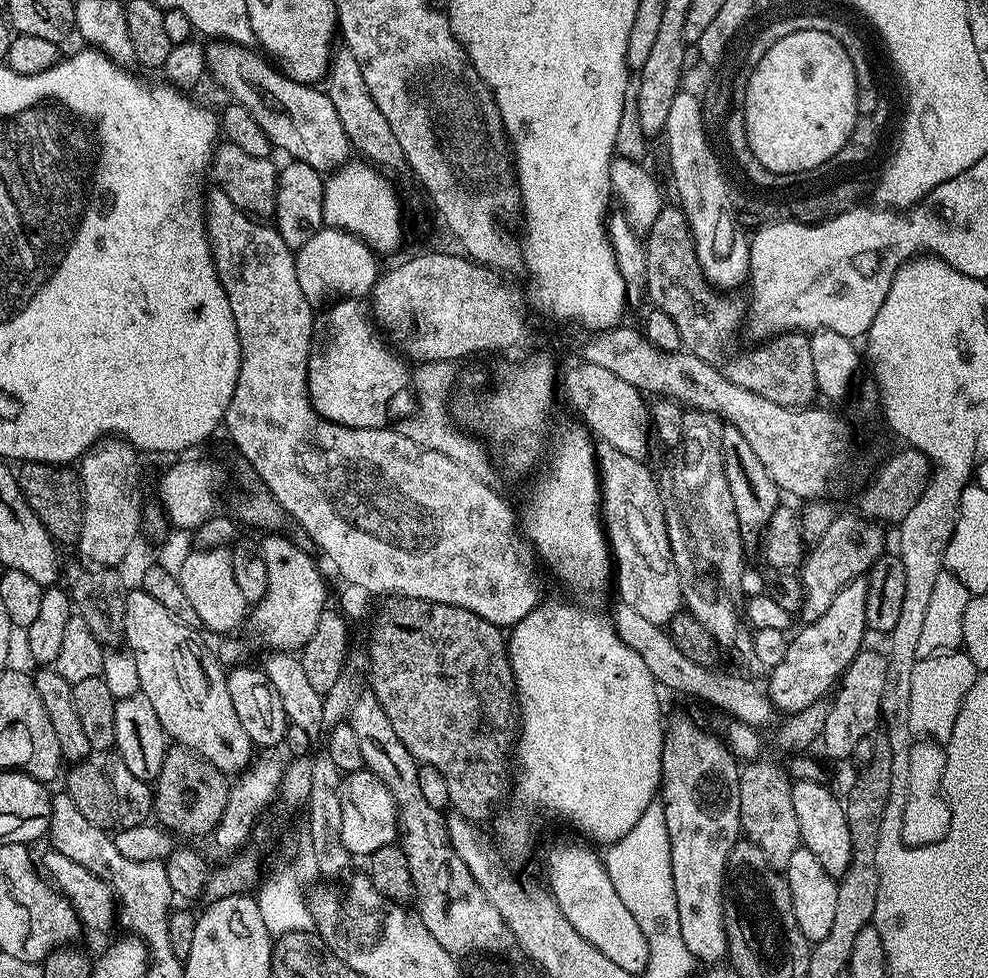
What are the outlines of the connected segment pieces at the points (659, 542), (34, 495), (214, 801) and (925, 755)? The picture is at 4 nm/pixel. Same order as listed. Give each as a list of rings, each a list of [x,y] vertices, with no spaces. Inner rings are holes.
[[[614,446],[604,448],[604,466],[598,470],[602,519],[610,541],[614,561],[614,588],[616,584],[617,590],[620,591],[619,603],[638,610],[638,614],[642,614],[642,618],[650,622],[666,626],[682,608],[682,573],[673,561],[667,538],[664,500],[660,497],[660,488],[646,465],[644,460],[630,458],[630,454],[622,454],[622,450],[614,450]]]
[[[21,463],[15,469],[16,481],[24,500],[46,526],[57,545],[75,545],[82,534],[84,521],[84,489],[80,486],[80,473],[75,467],[62,464]]]
[[[179,746],[169,747],[160,776],[154,782],[155,803],[168,804],[163,823],[173,833],[181,832],[184,836],[211,837],[224,816],[229,791],[230,780],[225,773],[206,762],[206,758],[194,750]]]
[[[931,740],[915,741],[908,751],[908,798],[904,804],[902,836],[903,842],[912,848],[923,848],[936,844],[949,832],[952,811],[943,792],[947,753]]]

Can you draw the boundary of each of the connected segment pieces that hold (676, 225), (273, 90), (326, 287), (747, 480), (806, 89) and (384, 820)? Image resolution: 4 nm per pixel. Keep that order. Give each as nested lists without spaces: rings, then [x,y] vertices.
[[[664,206],[659,212],[654,224],[647,231],[644,240],[646,249],[646,290],[650,304],[674,318],[678,328],[681,347],[703,361],[710,362],[719,368],[726,378],[735,385],[743,386],[756,394],[776,402],[784,408],[805,408],[813,405],[818,396],[818,386],[814,372],[810,338],[803,332],[783,332],[771,337],[765,342],[752,346],[748,350],[726,351],[730,347],[736,331],[741,331],[742,323],[747,315],[747,301],[736,296],[737,293],[726,293],[712,286],[705,277],[698,262],[693,234],[689,229],[688,220],[678,206]]]
[[[213,39],[204,49],[207,75],[212,75],[235,103],[250,110],[273,149],[289,152],[291,159],[306,162],[306,166],[314,166],[314,170],[322,174],[331,174],[347,164],[350,159],[348,135],[327,91],[292,80],[277,67],[271,68],[274,66],[267,59],[259,60],[252,50],[231,40]]]
[[[321,228],[318,234],[314,234],[314,238],[310,238],[310,242],[306,242],[306,246],[298,249],[295,258],[298,286],[302,286],[302,294],[306,294],[313,306],[367,297],[382,271],[381,265],[376,265],[377,253],[360,237],[352,236],[341,228]]]
[[[725,426],[722,430],[722,462],[726,470],[726,482],[730,482],[730,498],[734,498],[734,514],[738,514],[740,536],[745,545],[759,545],[762,529],[782,503],[782,489],[774,482],[774,478],[770,478],[770,474],[766,474],[766,466],[762,466],[750,442],[746,442],[745,435],[731,426]]]
[[[798,30],[797,36],[788,36],[785,40],[780,40],[780,44],[777,43],[776,48],[772,48],[772,52],[768,52],[768,56],[764,56],[760,68],[754,70],[752,88],[748,88],[748,101],[742,106],[746,133],[748,136],[752,136],[752,148],[756,148],[756,156],[760,156],[760,160],[764,164],[768,164],[768,168],[784,168],[784,172],[788,172],[788,168],[808,168],[808,164],[820,164],[820,160],[824,160],[824,156],[832,156],[832,152],[836,152],[836,148],[840,148],[840,144],[844,144],[844,140],[851,137],[858,117],[856,95],[858,95],[858,89],[854,74],[854,62],[850,62],[850,54],[846,54],[846,50],[842,50],[842,42],[838,42],[838,38],[834,38],[822,30]]]
[[[367,770],[349,772],[340,785],[342,794],[342,842],[353,856],[368,858],[372,852],[381,850],[398,840],[398,817],[396,803],[386,785]]]

